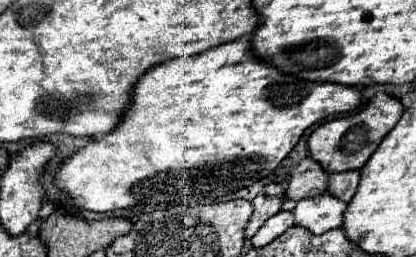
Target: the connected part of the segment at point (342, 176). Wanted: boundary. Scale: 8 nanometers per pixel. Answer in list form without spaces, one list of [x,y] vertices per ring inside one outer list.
[[[359,171],[333,173],[333,175],[329,175],[329,193],[339,197],[341,201],[351,201],[351,197],[357,191],[359,181],[361,181],[361,173]]]

